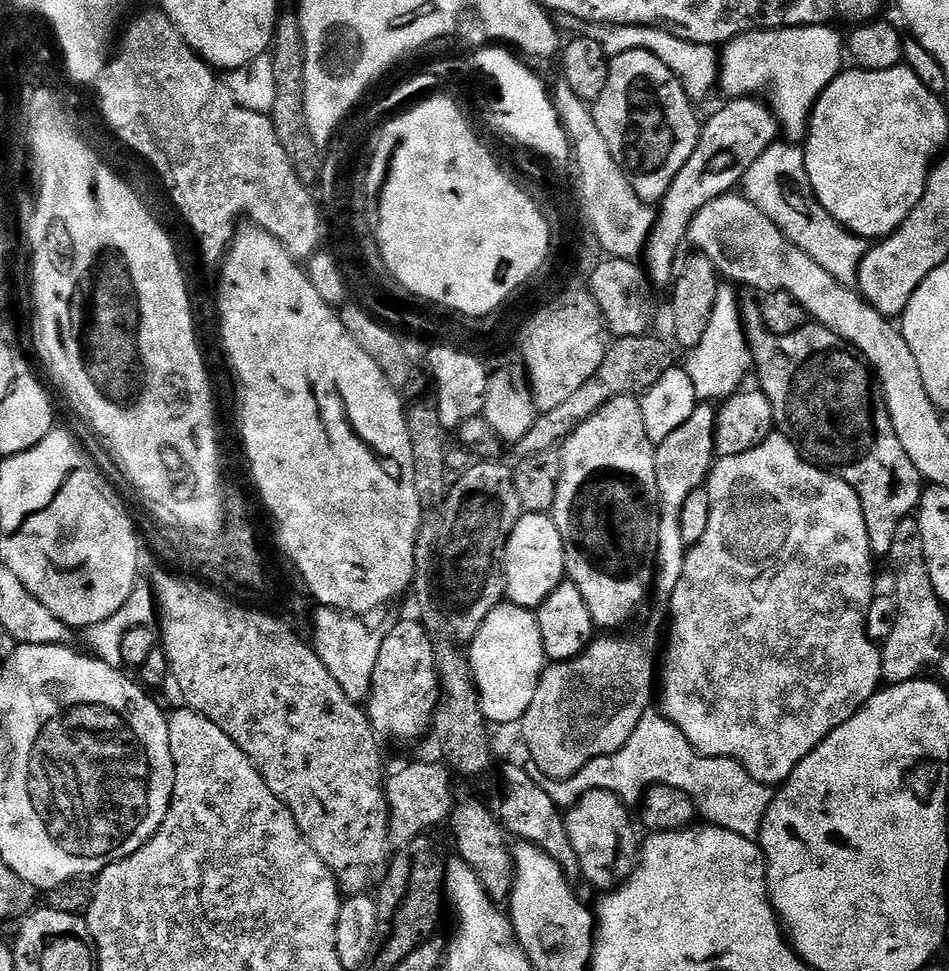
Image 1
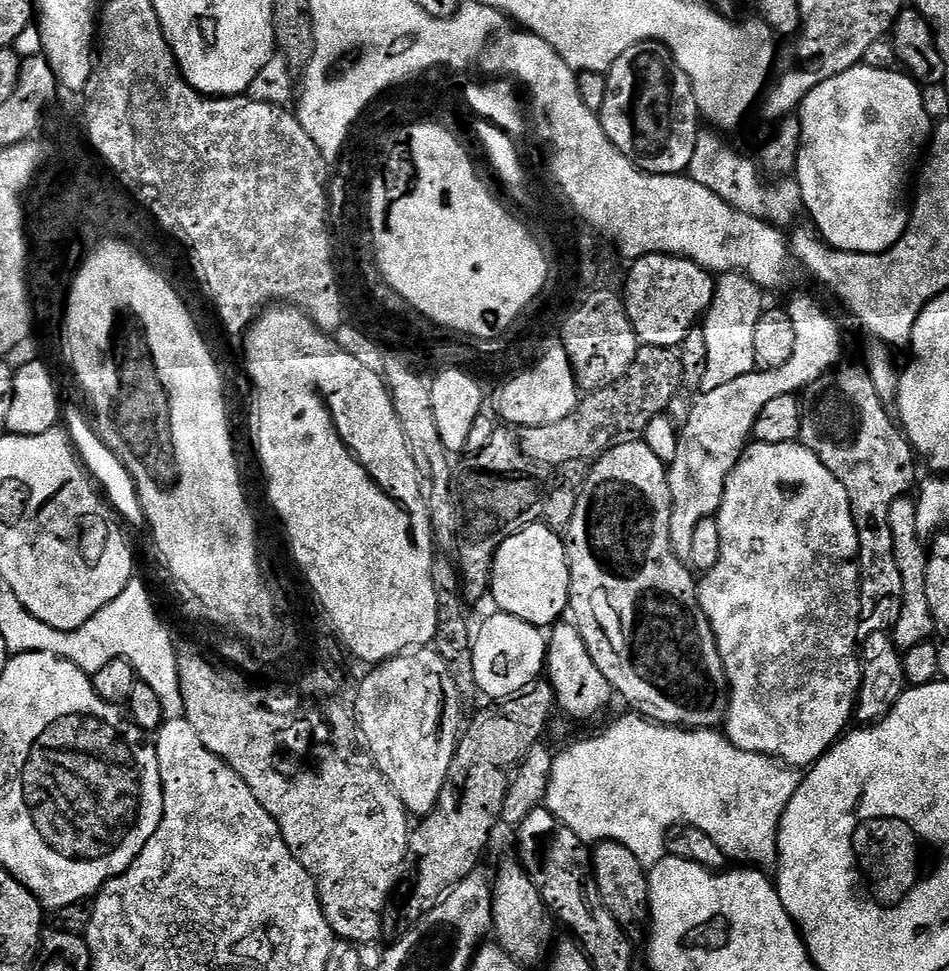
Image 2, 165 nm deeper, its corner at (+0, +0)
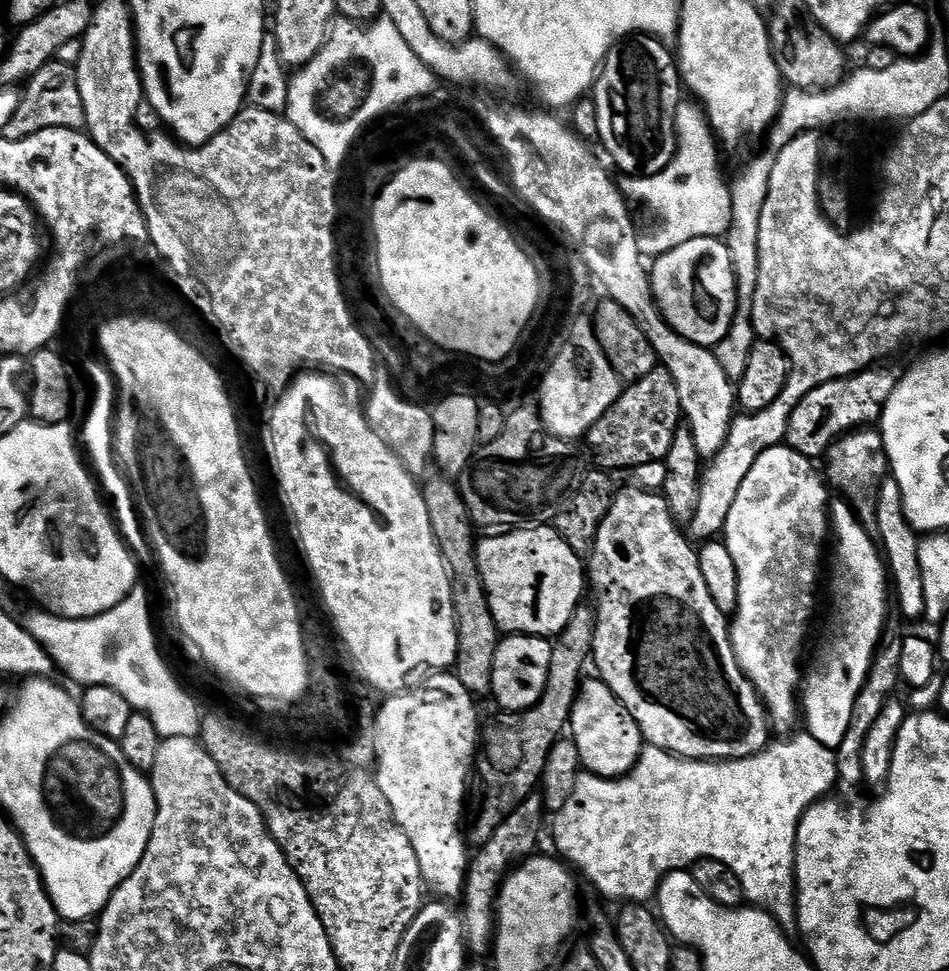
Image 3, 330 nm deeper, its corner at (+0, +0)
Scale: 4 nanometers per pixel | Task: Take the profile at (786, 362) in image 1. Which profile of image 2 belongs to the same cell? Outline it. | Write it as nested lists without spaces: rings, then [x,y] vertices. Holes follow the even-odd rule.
[[[840,366],[831,374],[815,380],[808,385],[806,395],[802,400],[802,413],[800,416],[800,438],[799,443],[804,444],[810,451],[818,457],[826,466],[826,470],[830,470],[830,474],[834,474],[834,478],[838,478],[838,482],[842,482],[842,486],[846,486],[846,494],[852,503],[852,517],[856,523],[858,530],[858,542],[860,543],[860,622],[864,626],[895,626],[898,622],[898,614],[902,614],[902,602],[904,595],[902,594],[902,570],[898,570],[898,562],[894,558],[894,534],[890,534],[890,506],[894,506],[894,502],[900,496],[909,495],[913,491],[914,485],[917,483],[916,463],[918,457],[908,442],[908,437],[898,427],[897,421],[888,417],[889,409],[882,402],[882,398],[878,398],[878,390],[874,390],[874,382],[870,382],[867,367],[860,368],[844,368]]]

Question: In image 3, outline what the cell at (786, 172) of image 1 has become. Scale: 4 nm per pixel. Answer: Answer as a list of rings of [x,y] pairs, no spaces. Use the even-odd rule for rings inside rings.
[[[681,99],[676,115],[676,153],[670,166],[653,176],[625,179],[622,184],[625,197],[632,202],[637,200],[656,219],[656,229],[643,233],[640,242],[645,257],[658,257],[663,252],[674,250],[674,246],[682,246],[682,242],[690,242],[690,238],[727,237],[728,227],[732,224],[732,189],[729,177],[724,177],[724,172],[720,169],[720,156],[722,157],[722,149],[716,133],[712,131],[708,116],[704,113],[704,107],[695,99]]]

